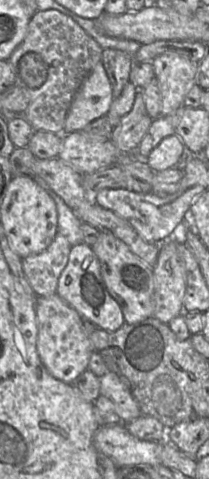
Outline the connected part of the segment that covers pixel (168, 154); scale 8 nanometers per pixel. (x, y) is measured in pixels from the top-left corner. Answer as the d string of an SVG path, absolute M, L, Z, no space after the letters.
M176 134L164 138L148 155L146 163L155 172L180 165L186 157L186 148Z

